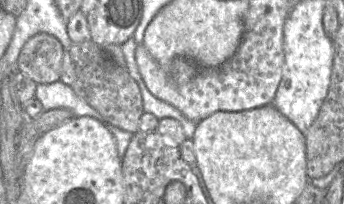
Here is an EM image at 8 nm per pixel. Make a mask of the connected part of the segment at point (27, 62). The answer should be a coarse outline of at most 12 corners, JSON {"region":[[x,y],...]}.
{"region":[[38,33],[21,49],[17,69],[37,84],[60,79],[64,52]]}

